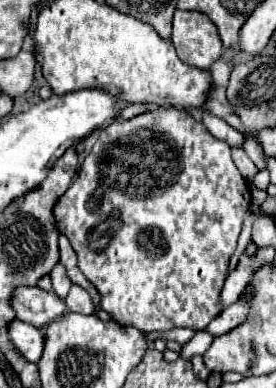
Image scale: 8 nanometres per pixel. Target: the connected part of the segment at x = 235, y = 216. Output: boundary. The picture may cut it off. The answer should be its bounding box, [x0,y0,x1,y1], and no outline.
[53,107,251,333]

